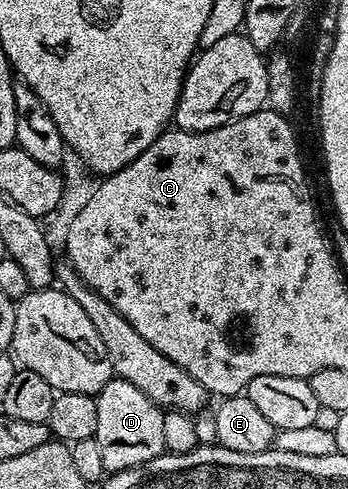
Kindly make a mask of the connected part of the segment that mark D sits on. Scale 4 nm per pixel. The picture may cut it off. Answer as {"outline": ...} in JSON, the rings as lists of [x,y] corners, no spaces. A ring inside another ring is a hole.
{"outline":[[[112,377],[101,392],[94,395],[97,404],[97,432],[94,438],[101,444],[101,456],[108,472],[145,464],[165,450],[164,411],[141,388],[129,380]]]}

